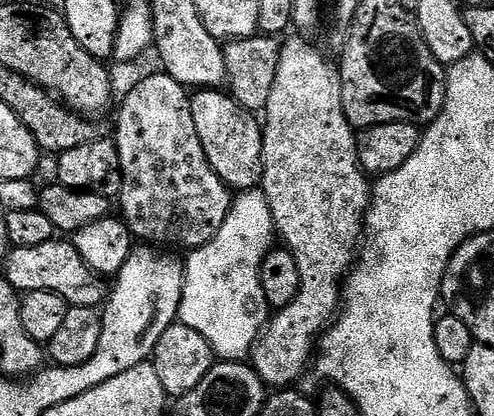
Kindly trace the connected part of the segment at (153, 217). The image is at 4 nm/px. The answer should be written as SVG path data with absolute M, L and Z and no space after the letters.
M163 71L142 78L124 97L120 118L116 121L114 140L122 175L118 202L124 212L122 220L133 238L140 240L141 237L144 240L141 242L149 246L167 247L172 251L191 251L210 243L218 227L222 227L234 197L223 179L210 167L206 151L202 151L202 143L194 127L189 90Z

